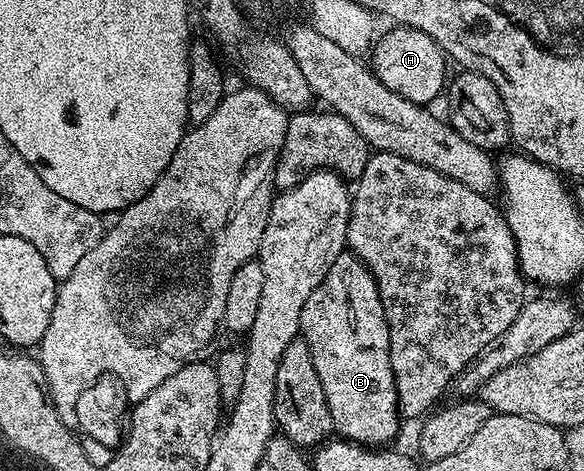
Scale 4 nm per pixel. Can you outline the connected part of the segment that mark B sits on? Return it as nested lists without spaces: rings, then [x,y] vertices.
[[[351,253],[342,254],[332,262],[326,277],[310,293],[302,309],[300,335],[310,349],[314,369],[318,369],[318,381],[322,381],[322,393],[326,393],[335,434],[369,449],[391,444],[388,442],[399,433],[402,420],[396,406],[396,386],[390,365],[390,333],[376,282],[364,262]]]

